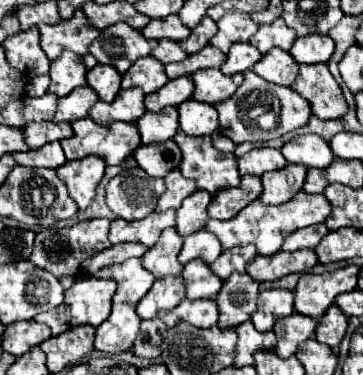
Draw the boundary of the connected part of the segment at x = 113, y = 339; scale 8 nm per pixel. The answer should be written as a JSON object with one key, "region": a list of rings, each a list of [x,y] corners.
{"region":[[[131,259],[131,261],[125,261],[125,263],[119,263],[119,265],[109,265],[109,267],[103,267],[95,277],[101,277],[101,279],[113,279],[117,281],[119,289],[113,297],[113,311],[109,315],[107,321],[103,321],[103,325],[97,327],[97,333],[95,333],[95,349],[99,351],[105,351],[105,353],[121,353],[121,351],[129,351],[133,347],[133,341],[139,333],[139,325],[141,325],[141,319],[139,315],[135,313],[135,307],[137,303],[143,299],[143,295],[153,287],[155,283],[155,277],[151,277],[149,271],[143,269],[141,261],[139,259]]]}

